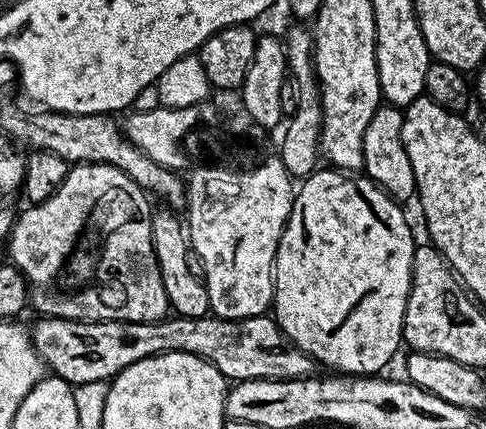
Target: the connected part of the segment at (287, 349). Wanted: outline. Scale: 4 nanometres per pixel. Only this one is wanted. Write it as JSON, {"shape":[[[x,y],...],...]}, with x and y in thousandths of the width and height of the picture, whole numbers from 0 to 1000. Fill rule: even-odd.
{"shape":[[[432,732],[414,741],[381,741],[379,737],[354,734],[350,741],[317,746],[315,751],[257,751],[255,746],[136,746],[134,741],[109,741],[107,737],[91,737],[74,744],[72,765],[62,767],[64,797],[72,804],[72,823],[88,837],[91,851],[111,874],[123,876],[126,883],[138,888],[140,895],[152,900],[158,895],[181,895],[183,890],[222,890],[237,883],[237,874],[249,862],[257,862],[265,853],[274,853],[274,844],[290,844],[309,830],[329,830],[342,821],[379,821],[381,825],[397,825],[412,830],[422,844],[430,844],[451,869],[467,879],[469,888],[490,890],[494,886],[619,886],[642,874],[644,862],[650,865],[652,851],[638,830],[632,830],[617,811],[597,793],[586,776],[574,767],[574,758],[566,753],[556,734],[543,732],[523,737],[521,741],[496,741],[494,746],[465,746],[453,737],[436,737]]]}

